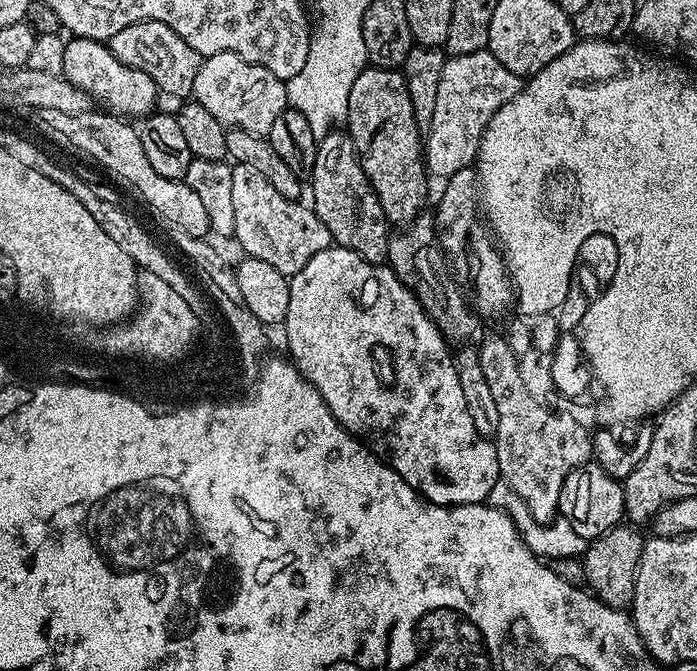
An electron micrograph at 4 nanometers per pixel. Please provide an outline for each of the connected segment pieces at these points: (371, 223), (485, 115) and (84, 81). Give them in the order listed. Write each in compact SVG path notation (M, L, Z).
M333 130L319 137L310 177L310 196L311 192L312 211L326 222L326 230L330 230L339 247L354 250L354 254L366 258L371 264L387 261L390 225L382 210L382 202L378 202L378 194L374 194L374 186L370 186L370 178L366 178L366 170L362 170L360 155L347 131Z
M487 50L474 54L462 54L461 56L448 56L442 66L442 78L438 82L438 99L434 105L434 122L426 129L426 141L424 145L424 163L433 177L447 178L458 174L458 170L471 168L475 165L476 155L482 142L482 134L494 118L494 114L514 94L518 94L522 87L521 77L516 76L494 54Z
M85 36L69 39L62 66L65 78L78 86L78 90L86 90L93 101L100 103L101 100L105 104L101 105L109 113L121 118L143 118L157 107L158 89L154 78L150 78L150 74L142 74L142 70L134 70L134 66L126 66L126 62L118 62L103 40L91 40Z

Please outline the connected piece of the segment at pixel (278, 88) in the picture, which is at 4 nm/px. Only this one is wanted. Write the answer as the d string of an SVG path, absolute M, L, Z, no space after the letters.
M219 52L203 57L200 61L198 78L194 78L191 99L206 106L224 127L246 130L255 136L267 137L270 126L288 107L288 89L266 66L246 62L237 52Z

